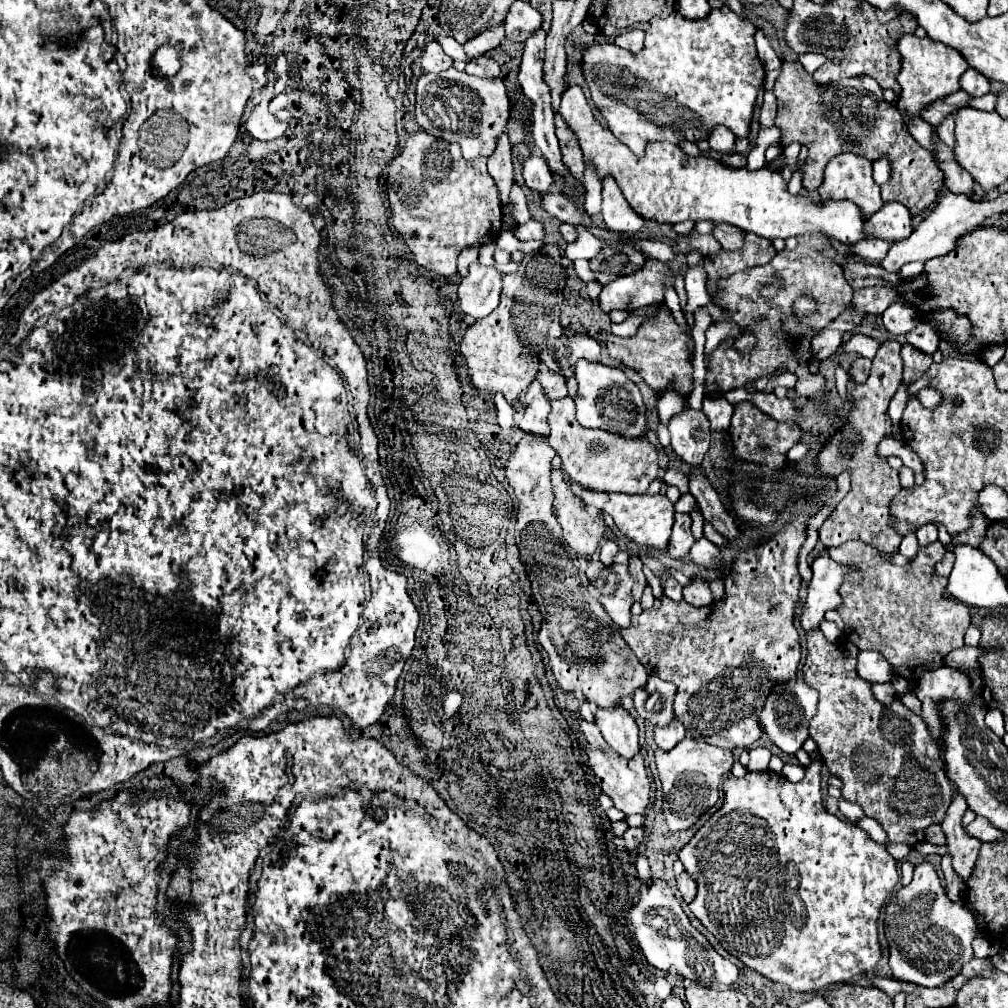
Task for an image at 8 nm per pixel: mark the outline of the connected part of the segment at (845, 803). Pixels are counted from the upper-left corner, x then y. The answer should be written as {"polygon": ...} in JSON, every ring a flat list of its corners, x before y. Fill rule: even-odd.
{"polygon":[[839,798,839,810,841,810,841,814,845,816,845,818,849,818,851,822,855,822,855,820,859,820,859,818,863,818,863,812,861,812,861,806,857,806,857,804,853,804,853,802,849,802,849,800,845,800,845,798]]}

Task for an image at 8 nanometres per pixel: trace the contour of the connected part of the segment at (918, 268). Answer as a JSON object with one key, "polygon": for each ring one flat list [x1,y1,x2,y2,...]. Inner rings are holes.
{"polygon":[[916,261,905,264,899,271,899,275,904,280,911,280,916,278,923,272,924,270,924,262]]}

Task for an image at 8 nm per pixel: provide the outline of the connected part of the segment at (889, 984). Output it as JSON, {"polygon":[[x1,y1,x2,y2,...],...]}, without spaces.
{"polygon":[[873,976,873,978,871,978,871,986,883,990,883,992,889,994,891,998,893,998,899,990,905,990,907,994,911,994,913,988,915,988,913,984,905,984,905,982,897,982,897,980,893,980,893,978,881,978,881,976]]}

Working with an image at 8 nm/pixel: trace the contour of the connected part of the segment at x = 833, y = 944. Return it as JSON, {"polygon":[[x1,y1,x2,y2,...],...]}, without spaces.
{"polygon":[[811,752,809,756,813,756,813,762,809,766,805,766,805,778,797,784,787,782,783,776,779,776,775,772,749,772,743,778,735,778,735,776,727,778,723,782,723,792,725,792,723,806,697,830,697,834,689,840,689,844,679,850,679,860,683,862,685,872,689,872,691,878,697,882,697,896,689,904,693,916,719,940,719,944,729,954,739,958,747,968,759,972,761,976,765,976,767,980,771,980,775,984,787,984,791,990,797,990,797,992,821,990,829,984,845,982,853,976,873,972,875,964,881,958,881,948,879,948,879,940,877,940,879,910,885,904,885,900,893,894,893,888,899,882,899,872,895,868,895,860,891,858,891,854,885,850,883,844,877,844,861,828,857,828,855,824,841,822,837,816,829,814,823,808,821,794,819,794,821,760,819,760,817,752]]}

